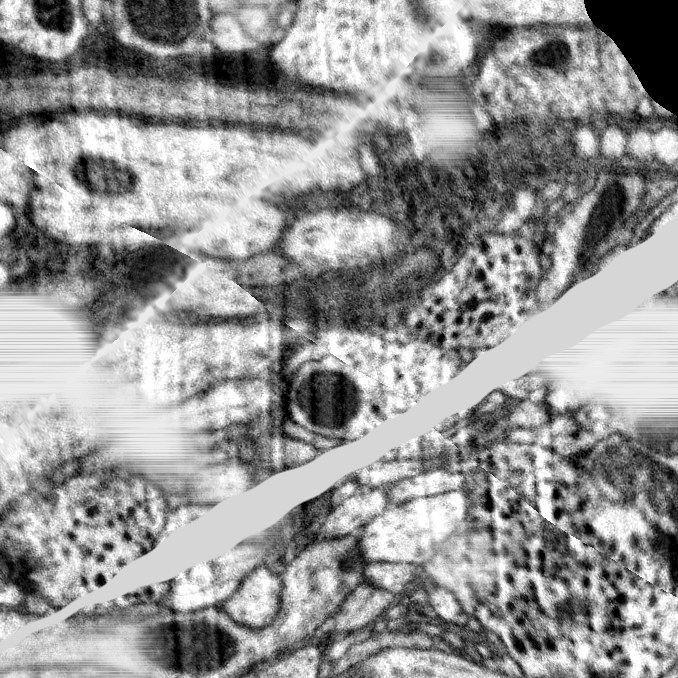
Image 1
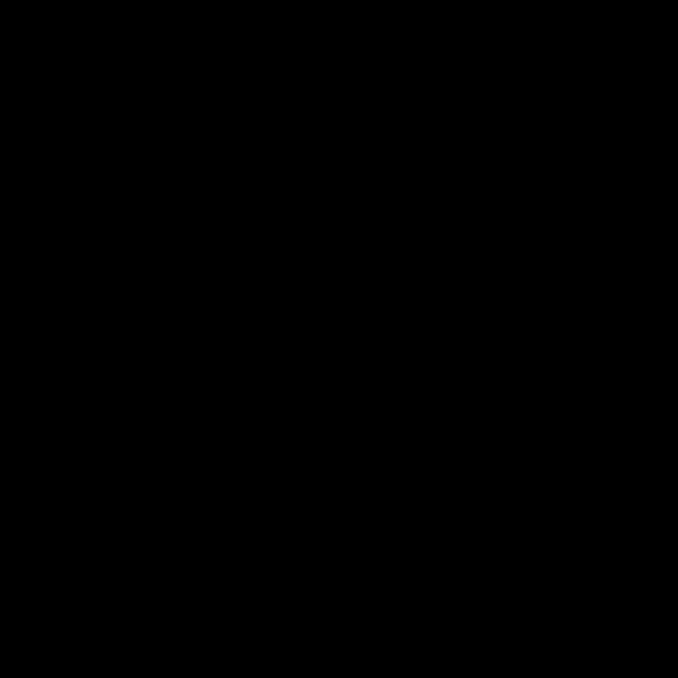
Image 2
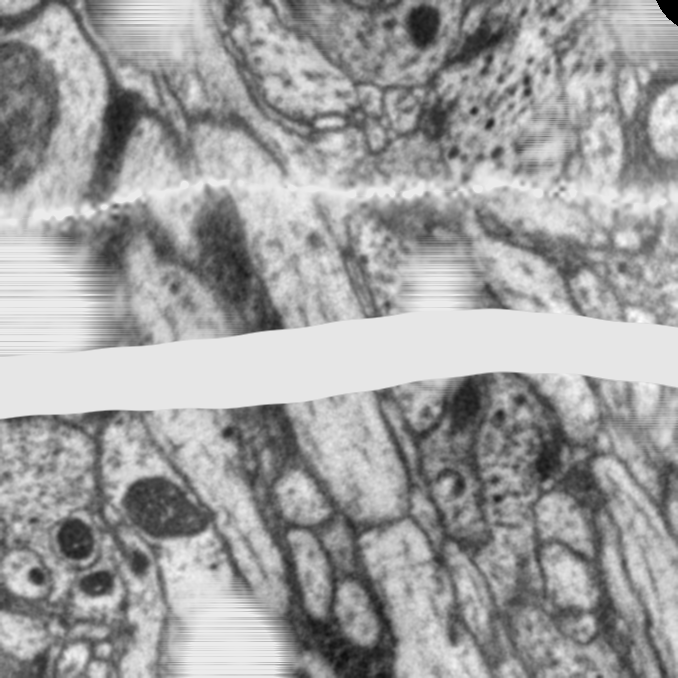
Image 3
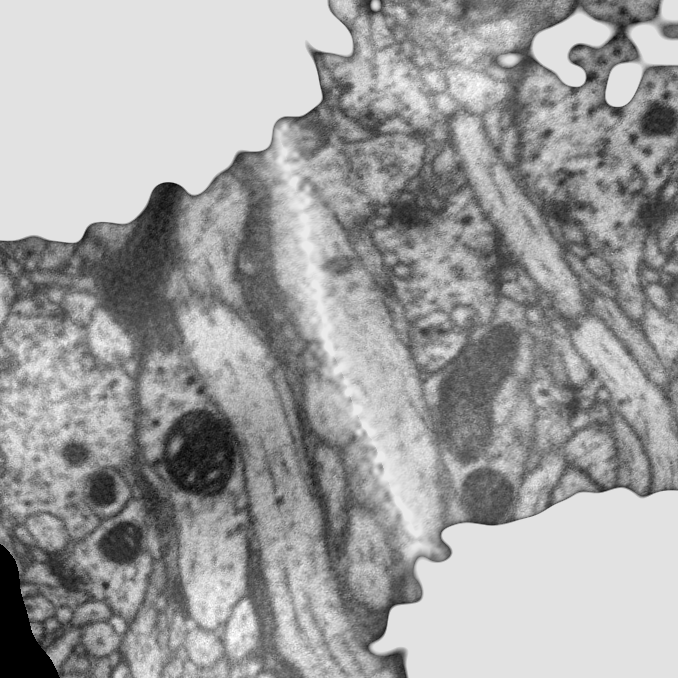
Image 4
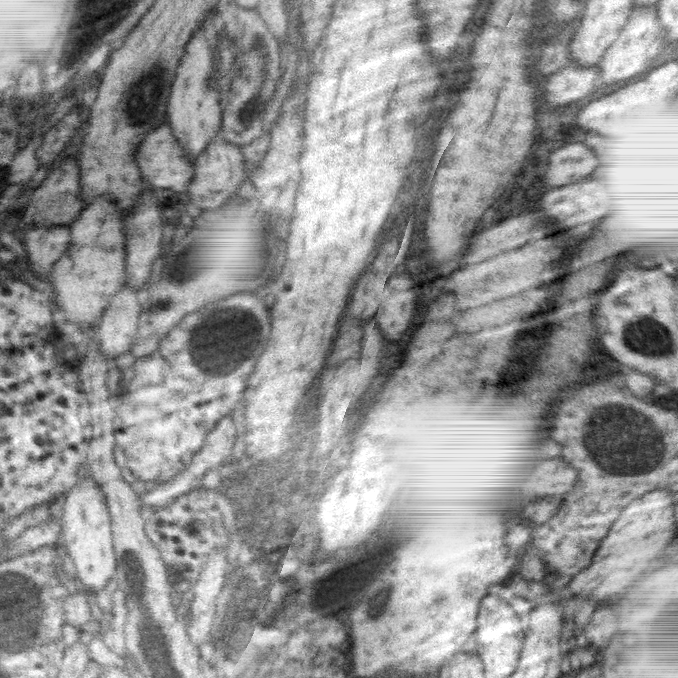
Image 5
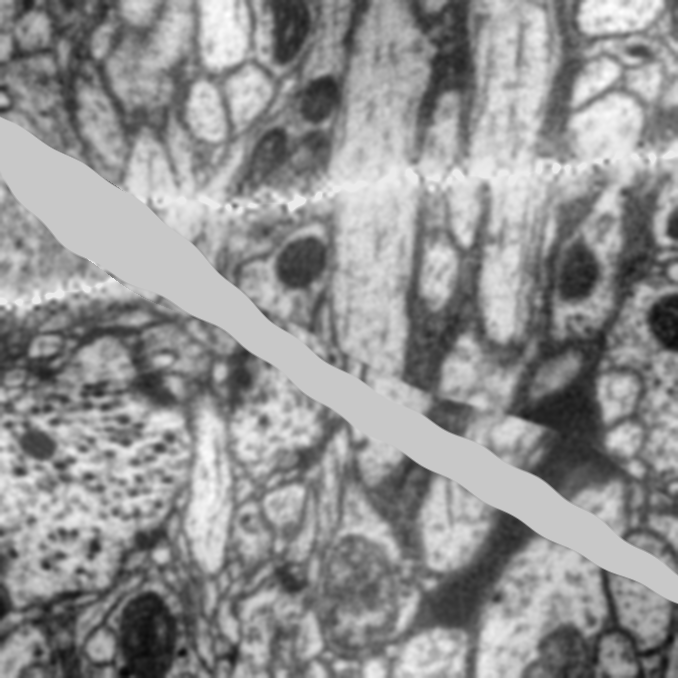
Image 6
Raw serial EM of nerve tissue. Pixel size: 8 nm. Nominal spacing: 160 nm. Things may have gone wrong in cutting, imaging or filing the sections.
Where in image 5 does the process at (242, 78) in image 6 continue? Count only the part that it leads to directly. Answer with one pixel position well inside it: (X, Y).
(218, 171)

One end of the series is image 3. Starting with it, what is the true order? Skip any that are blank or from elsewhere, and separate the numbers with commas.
3, 4, 6, 5, 1

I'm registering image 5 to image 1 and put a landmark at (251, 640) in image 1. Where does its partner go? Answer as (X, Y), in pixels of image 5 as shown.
(116, 138)

